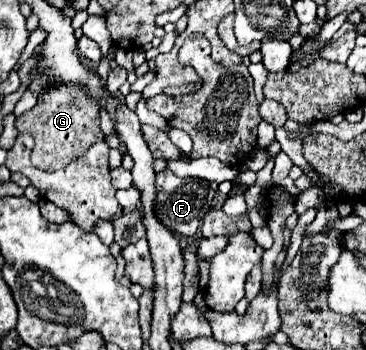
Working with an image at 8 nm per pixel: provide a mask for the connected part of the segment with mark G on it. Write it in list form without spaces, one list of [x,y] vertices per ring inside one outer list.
[[[56,84],[44,88],[32,110],[16,118],[18,132],[28,132],[34,138],[32,164],[40,170],[62,170],[72,160],[82,156],[92,144],[102,142],[104,134],[100,130],[98,104],[88,96],[82,84]]]

